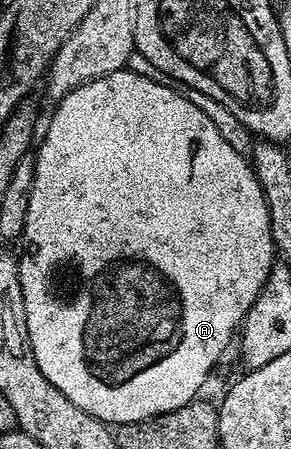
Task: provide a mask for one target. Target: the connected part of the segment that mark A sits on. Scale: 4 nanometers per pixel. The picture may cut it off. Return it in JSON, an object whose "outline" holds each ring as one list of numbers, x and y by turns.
{"outline":[[128,68,88,81,56,102,54,109,57,110,45,129,41,150,35,153,37,166,23,234,25,254,20,254,17,263,35,363,46,379,55,383,55,387,75,403,75,407,83,407,87,415,110,426,126,425,175,411,175,407,183,407,200,394,197,392,204,387,213,364,220,359,229,340,232,337,234,340,235,330,244,322,267,275,273,270,275,250,269,208,259,179,246,154,235,151,235,147,219,135,219,127,215,127,195,103,172,87,144,78]]}

